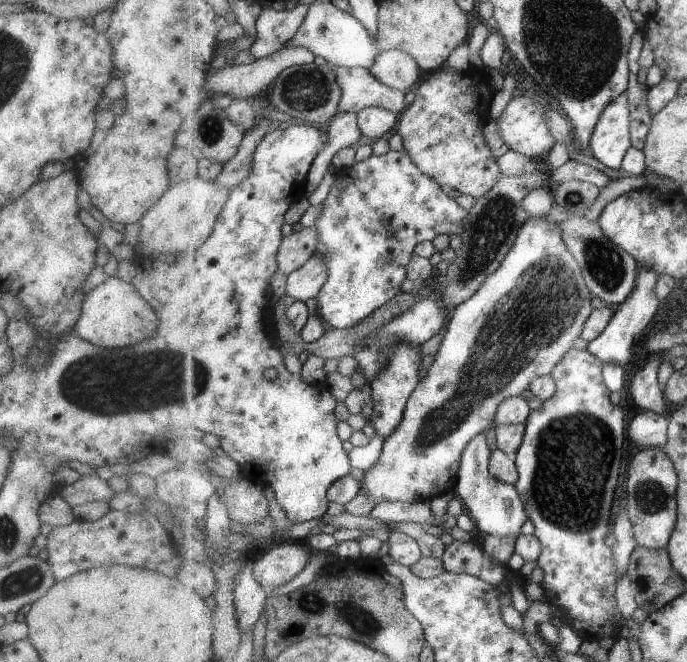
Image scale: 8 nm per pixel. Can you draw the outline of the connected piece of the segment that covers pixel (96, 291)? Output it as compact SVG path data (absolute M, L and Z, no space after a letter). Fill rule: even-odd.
M107 277L103 284L98 284L84 294L81 316L73 326L73 333L79 338L103 348L127 348L149 340L157 328L157 314L153 308L139 296L131 282L124 282L118 277Z

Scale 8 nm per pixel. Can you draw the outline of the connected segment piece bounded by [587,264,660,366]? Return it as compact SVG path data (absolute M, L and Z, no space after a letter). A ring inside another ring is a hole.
M638 265L639 276L637 276L637 284L635 284L633 294L625 300L625 303L616 307L615 316L613 316L611 322L609 322L608 327L601 333L601 336L592 340L587 346L589 352L597 355L601 360L607 362L607 364L615 362L615 364L625 366L625 364L631 360L635 336L649 326L649 322L653 320L653 316L657 314L657 308L659 308L660 300L657 299L657 296L655 296L653 292L655 284L657 284L659 272L655 272L655 270L649 268L649 266Z

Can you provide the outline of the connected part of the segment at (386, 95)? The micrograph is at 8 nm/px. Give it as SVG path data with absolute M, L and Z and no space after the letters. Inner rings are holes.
M338 67L337 82L343 88L337 114L339 112L358 114L367 107L381 107L401 116L409 108L406 92L385 86L369 68Z

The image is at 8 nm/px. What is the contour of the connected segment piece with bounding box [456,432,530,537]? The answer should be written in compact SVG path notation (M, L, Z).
M483 432L470 440L465 449L456 484L456 493L462 496L466 510L472 514L478 526L478 534L499 536L521 535L523 524L530 520L527 507L515 485L505 484L495 478L490 471L491 448Z

